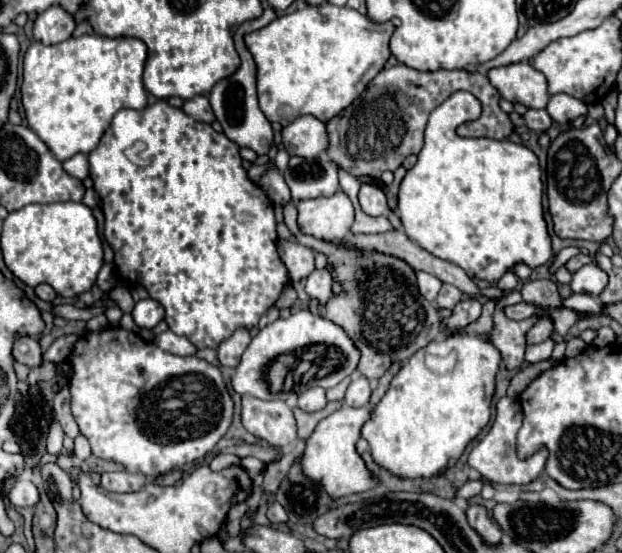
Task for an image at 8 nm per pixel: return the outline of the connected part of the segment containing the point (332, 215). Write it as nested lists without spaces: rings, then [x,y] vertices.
[[[336,191],[332,197],[298,201],[298,227],[306,235],[324,241],[342,241],[352,221],[354,207],[344,191]]]

